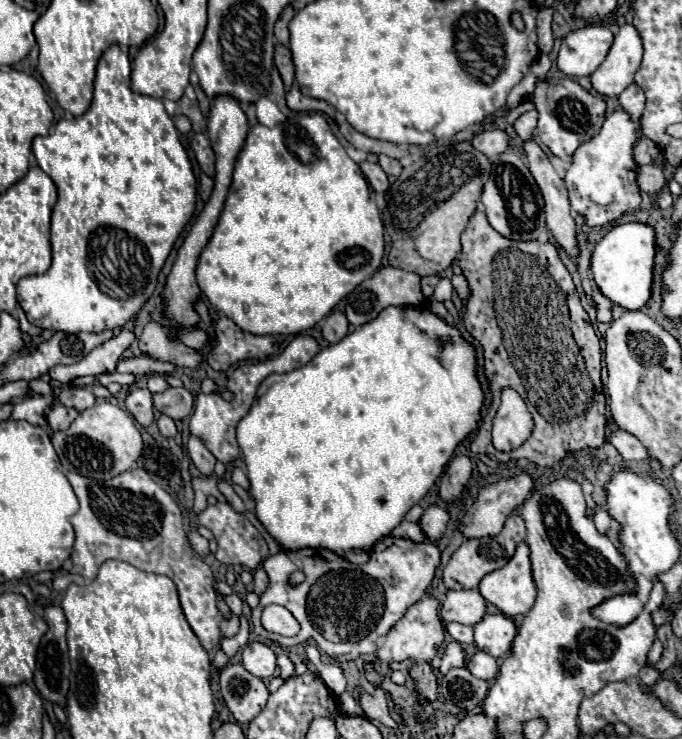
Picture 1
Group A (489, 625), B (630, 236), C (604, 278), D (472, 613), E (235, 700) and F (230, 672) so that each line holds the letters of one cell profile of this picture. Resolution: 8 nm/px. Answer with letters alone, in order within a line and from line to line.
A
B C
D
E F

